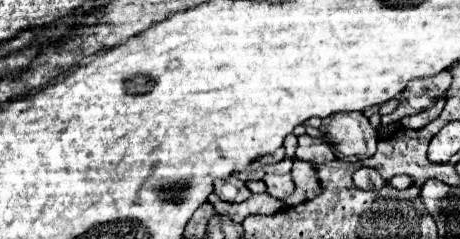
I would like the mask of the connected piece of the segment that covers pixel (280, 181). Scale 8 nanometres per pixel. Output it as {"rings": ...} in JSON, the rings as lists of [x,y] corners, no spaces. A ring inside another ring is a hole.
{"rings":[[[266,174],[264,182],[268,186],[268,194],[274,196],[274,198],[284,198],[284,196],[288,196],[288,194],[294,192],[294,182],[292,182],[292,178],[288,174],[286,176]]]}

